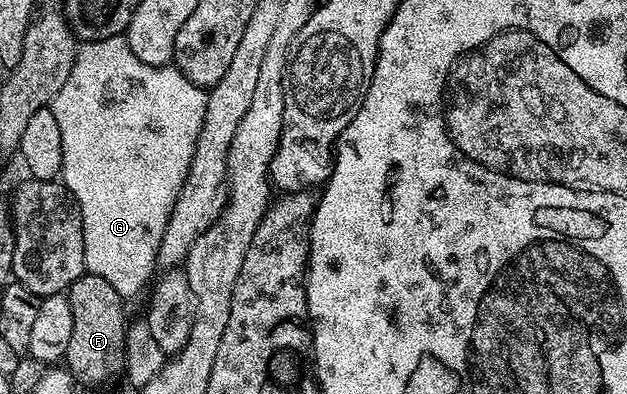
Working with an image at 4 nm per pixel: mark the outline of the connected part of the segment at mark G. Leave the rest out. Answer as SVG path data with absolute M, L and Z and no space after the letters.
M124 35L106 37L102 41L94 41L93 43L81 42L76 52L74 69L70 69L70 77L66 77L66 85L62 85L62 89L58 89L58 93L52 99L50 106L54 117L58 120L58 130L62 133L60 175L63 184L76 199L81 211L85 241L84 270L87 274L102 277L109 285L114 285L114 289L118 289L120 295L131 297L131 295L138 294L144 286L147 288L149 286L148 278L151 277L152 271L157 270L158 245L162 241L162 233L166 233L166 225L172 216L176 198L186 181L186 173L190 169L190 161L194 157L194 145L198 141L198 133L202 129L202 121L206 117L207 100L208 91L191 83L175 65L155 67L138 61L138 57L134 57Z

